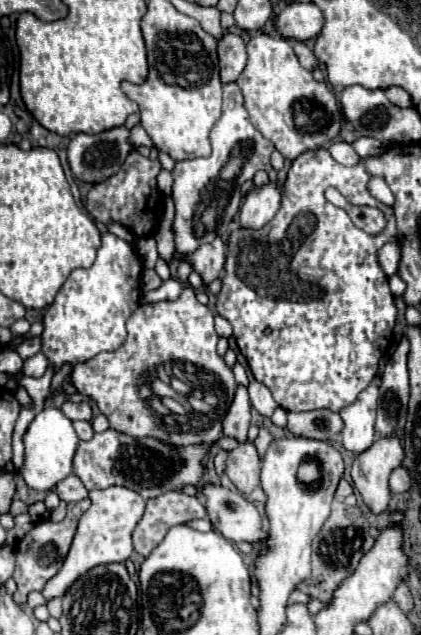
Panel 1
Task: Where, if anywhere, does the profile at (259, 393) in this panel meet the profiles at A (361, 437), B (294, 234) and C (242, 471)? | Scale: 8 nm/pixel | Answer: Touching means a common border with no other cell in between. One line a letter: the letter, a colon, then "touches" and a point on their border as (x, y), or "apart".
A: apart
B: touches (268, 390)
C: apart

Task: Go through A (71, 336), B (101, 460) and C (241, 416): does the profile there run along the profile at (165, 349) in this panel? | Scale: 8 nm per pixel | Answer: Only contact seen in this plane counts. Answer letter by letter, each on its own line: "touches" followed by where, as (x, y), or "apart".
A: touches (111, 350)
B: touches (159, 438)
C: touches (227, 410)

